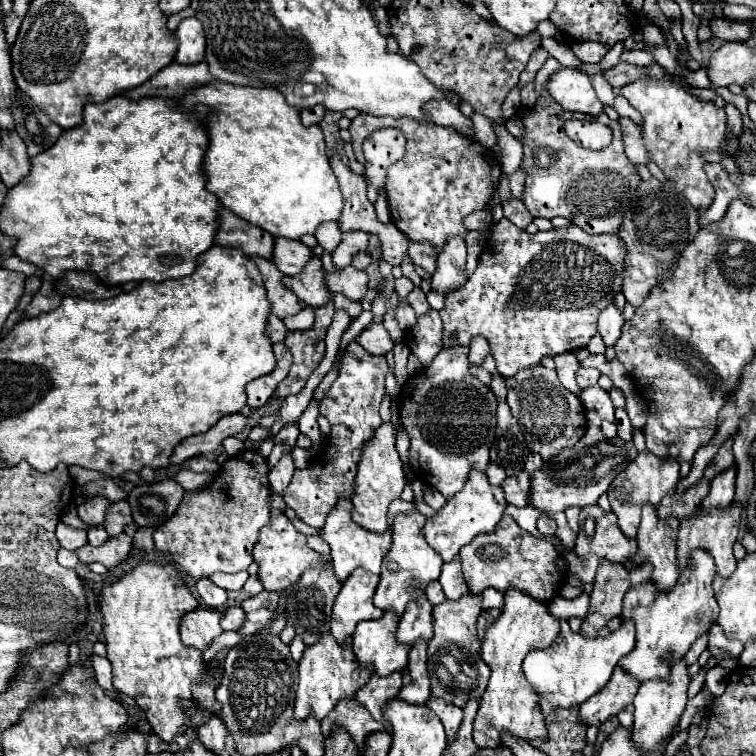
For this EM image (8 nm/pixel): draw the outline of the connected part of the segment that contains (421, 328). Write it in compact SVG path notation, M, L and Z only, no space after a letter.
M428 310L426 314L418 316L414 328L410 328L404 336L410 352L420 358L424 366L428 366L434 356L442 350L442 320L436 310Z

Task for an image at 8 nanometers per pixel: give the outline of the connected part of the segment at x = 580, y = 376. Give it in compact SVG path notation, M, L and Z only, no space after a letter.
M578 368L576 372L576 382L580 388L588 388L588 386L594 386L600 378L600 372L596 368Z

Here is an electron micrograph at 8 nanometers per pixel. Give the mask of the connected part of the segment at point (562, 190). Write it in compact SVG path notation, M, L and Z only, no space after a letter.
M542 94L536 104L522 114L524 138L520 142L524 146L522 170L526 172L522 202L534 218L552 220L554 216L564 216L590 236L616 234L618 226L622 226L622 214L626 214L628 200L634 196L634 186L638 186L640 174L624 154L622 132L616 120L610 120L606 114L588 116L590 120L604 122L614 132L612 144L596 152L578 146L566 136L564 122L570 118L584 120L584 114L564 112L548 94Z

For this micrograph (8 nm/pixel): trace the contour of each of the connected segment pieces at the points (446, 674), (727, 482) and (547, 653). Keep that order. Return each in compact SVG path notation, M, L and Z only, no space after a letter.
M466 594L460 600L444 600L434 606L434 638L428 642L428 670L432 694L462 708L466 700L480 698L488 686L490 668L480 656L480 640L476 636L476 618L482 610L482 598Z
M736 466L724 470L712 480L708 496L702 500L702 508L714 508L714 506L728 506L734 500L736 490Z
M562 620L562 630L556 642L542 650L532 650L524 658L524 674L534 686L534 690L540 696L540 706L550 720L552 712L556 708L570 708L574 704L586 702L590 696L594 696L604 684L610 680L614 666L622 656L626 656L636 644L636 632L632 620L622 620L622 626L606 638L588 638L580 632L572 632L568 622Z

